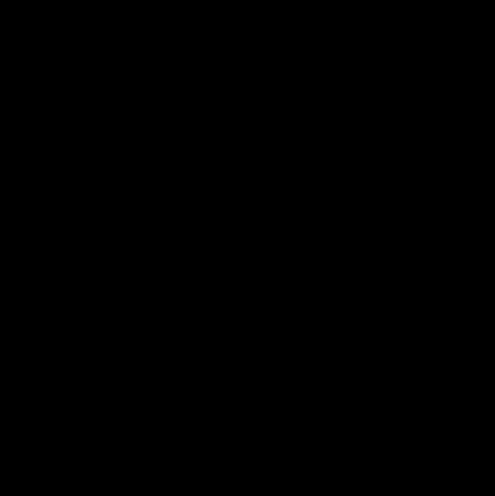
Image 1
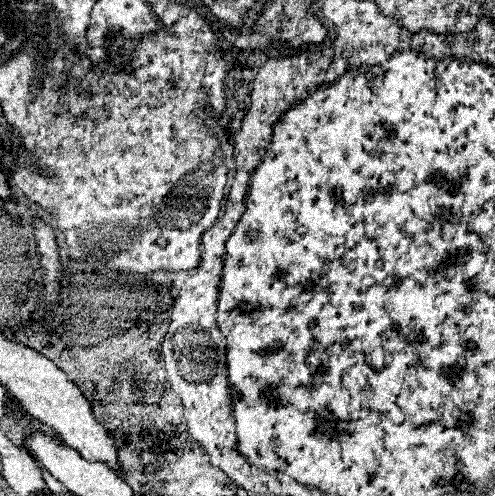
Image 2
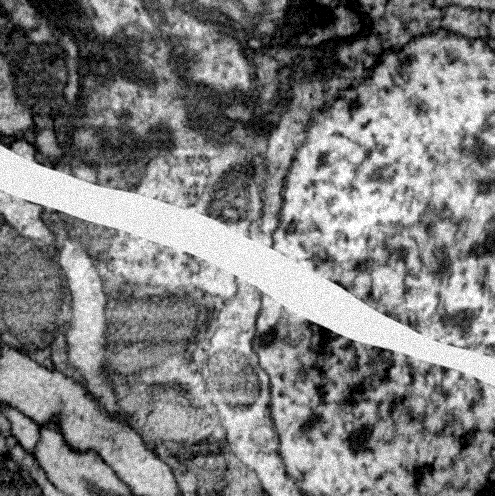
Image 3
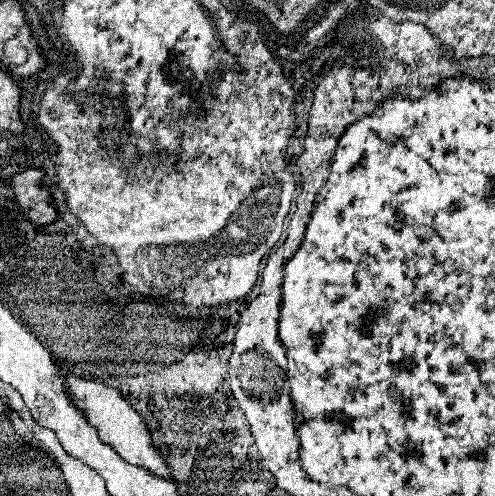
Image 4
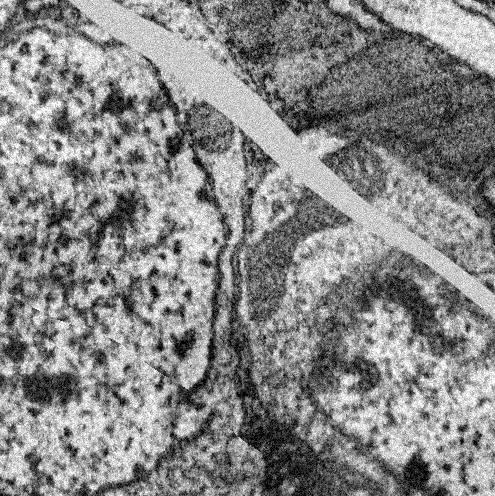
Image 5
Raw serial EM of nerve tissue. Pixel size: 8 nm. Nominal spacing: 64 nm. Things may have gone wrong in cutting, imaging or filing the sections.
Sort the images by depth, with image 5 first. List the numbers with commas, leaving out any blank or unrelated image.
5, 4, 2, 3

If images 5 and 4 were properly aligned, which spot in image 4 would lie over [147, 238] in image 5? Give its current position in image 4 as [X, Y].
[357, 282]

